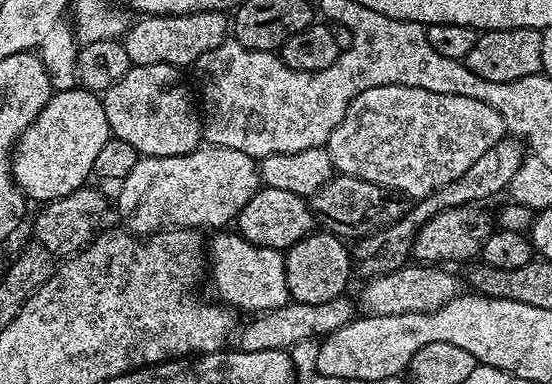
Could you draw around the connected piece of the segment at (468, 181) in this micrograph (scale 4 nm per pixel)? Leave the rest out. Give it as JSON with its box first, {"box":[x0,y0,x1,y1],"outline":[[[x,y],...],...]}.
{"box":[368,136,526,276],"outline":[[[505,136],[497,146],[486,156],[476,160],[471,168],[458,180],[446,184],[446,188],[438,188],[430,196],[419,199],[416,206],[409,209],[400,217],[400,221],[390,227],[392,239],[388,242],[388,254],[372,254],[368,258],[368,274],[375,276],[387,274],[389,270],[398,270],[409,261],[412,254],[412,242],[416,239],[416,234],[420,227],[424,226],[429,218],[436,214],[441,214],[444,210],[449,210],[455,206],[467,206],[472,203],[483,203],[483,198],[492,198],[495,194],[503,195],[508,189],[510,180],[514,180],[514,172],[524,163],[526,157],[526,147],[521,139]]]}

